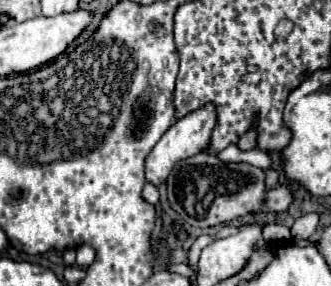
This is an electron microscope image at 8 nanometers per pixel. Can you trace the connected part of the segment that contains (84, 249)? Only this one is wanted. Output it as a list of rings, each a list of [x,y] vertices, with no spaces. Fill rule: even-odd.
[[[91,245],[77,247],[77,265],[79,267],[89,267],[93,261],[95,261],[95,249]]]

